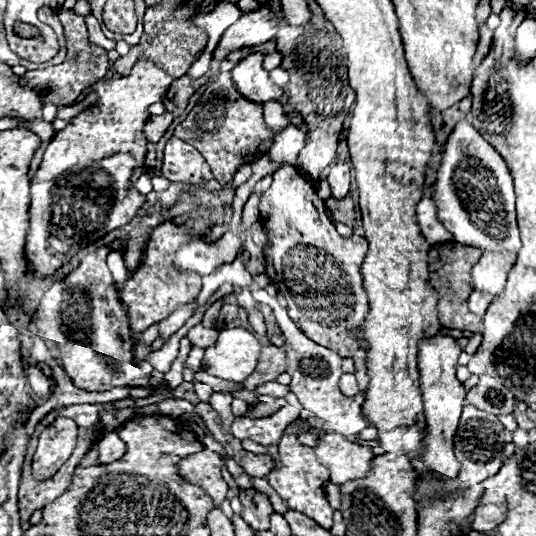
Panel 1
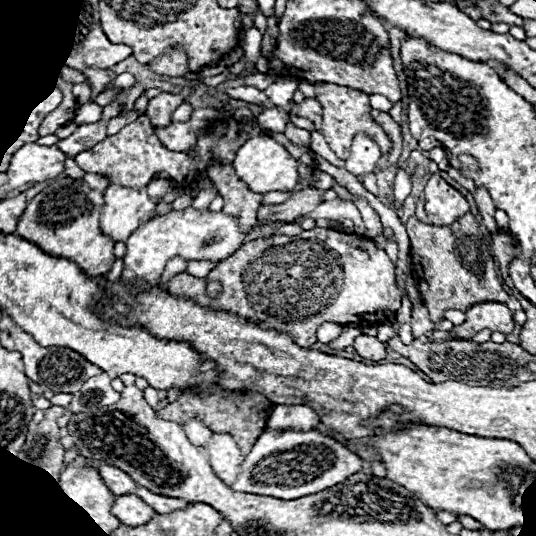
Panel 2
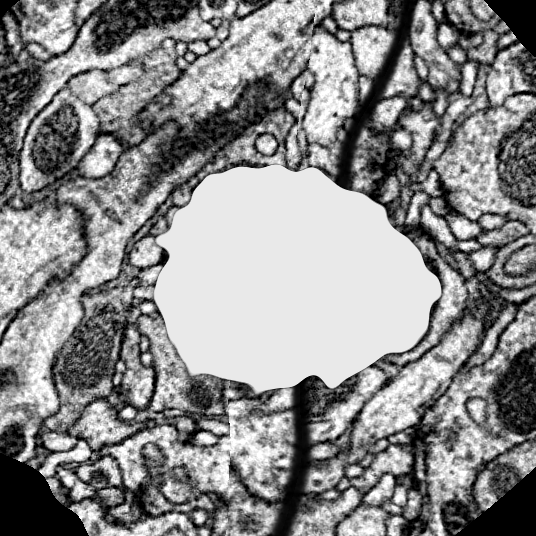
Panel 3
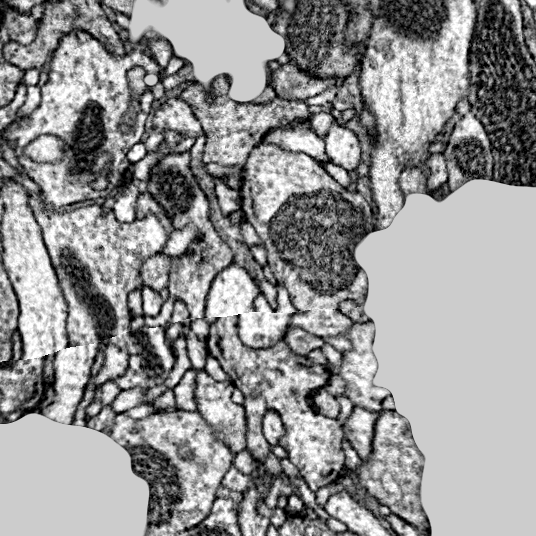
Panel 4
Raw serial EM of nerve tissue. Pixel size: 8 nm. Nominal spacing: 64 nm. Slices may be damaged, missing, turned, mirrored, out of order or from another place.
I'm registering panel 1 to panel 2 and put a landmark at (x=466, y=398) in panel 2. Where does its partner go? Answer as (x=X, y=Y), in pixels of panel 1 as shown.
(x=367, y=52)

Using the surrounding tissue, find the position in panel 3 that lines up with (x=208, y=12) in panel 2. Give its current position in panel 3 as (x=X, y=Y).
(x=486, y=200)

